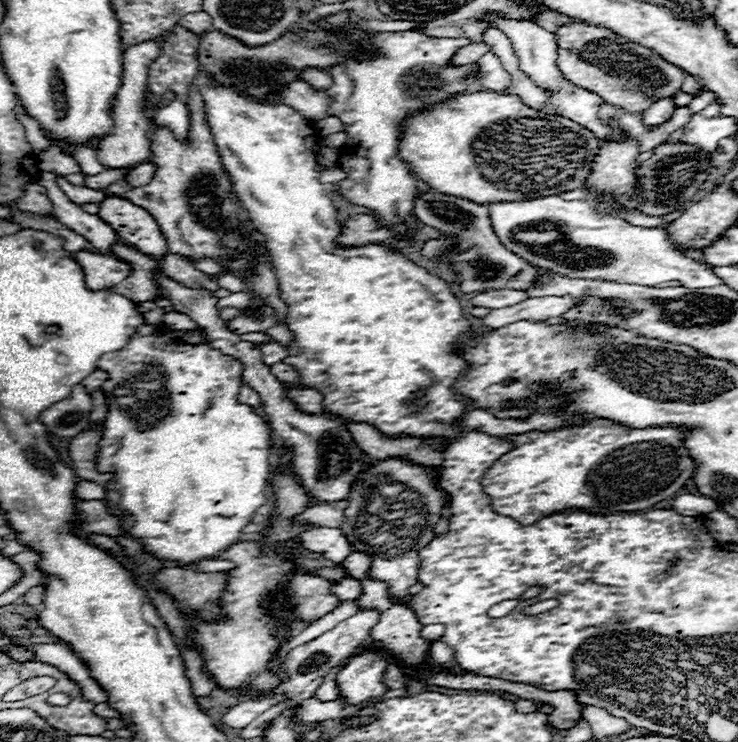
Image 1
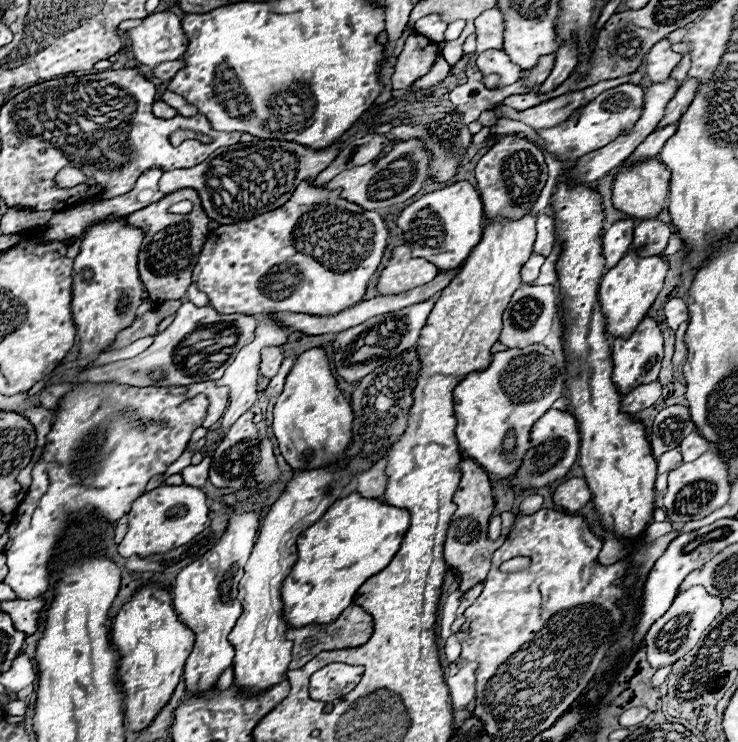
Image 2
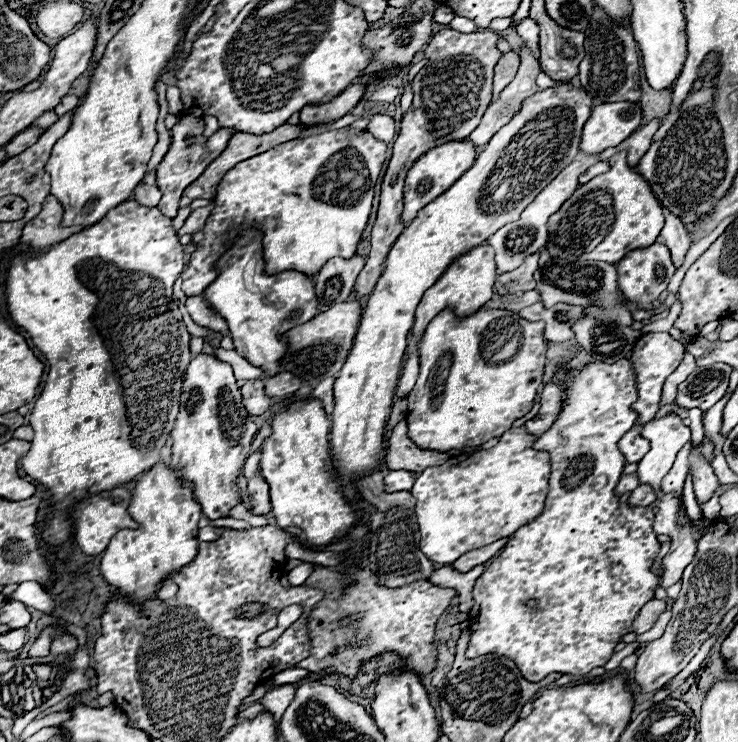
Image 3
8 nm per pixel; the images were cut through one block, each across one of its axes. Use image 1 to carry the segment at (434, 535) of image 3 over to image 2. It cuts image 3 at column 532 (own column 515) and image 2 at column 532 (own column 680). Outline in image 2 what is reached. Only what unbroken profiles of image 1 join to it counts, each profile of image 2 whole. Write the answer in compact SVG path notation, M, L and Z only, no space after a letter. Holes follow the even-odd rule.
M548 410L532 428L532 448L526 452L526 458L518 470L516 476L506 480L506 484L514 488L542 488L552 484L556 478L562 478L568 474L570 466L578 458L578 448L580 448L580 434L578 434L578 424L576 418L570 412L564 410Z

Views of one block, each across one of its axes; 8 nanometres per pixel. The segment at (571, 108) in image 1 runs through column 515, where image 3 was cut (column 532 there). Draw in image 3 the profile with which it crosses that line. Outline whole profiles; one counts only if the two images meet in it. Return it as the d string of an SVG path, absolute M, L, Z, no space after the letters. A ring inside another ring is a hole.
M524 18L516 24L516 30L522 36L522 40L528 42L528 48L532 48L532 52L538 56L538 52L536 52L538 50L538 26L536 26L536 22L530 18Z

